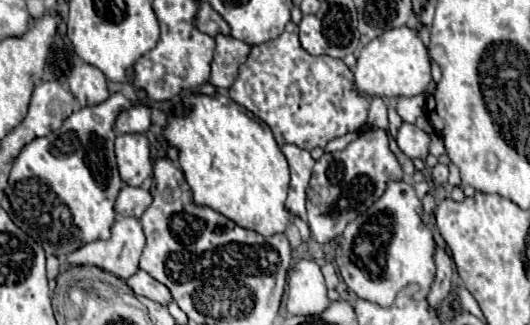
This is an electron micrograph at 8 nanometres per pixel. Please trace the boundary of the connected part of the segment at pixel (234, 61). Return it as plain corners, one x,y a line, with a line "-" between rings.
216,35
214,39
218,47
214,53
210,83
218,89
230,89
238,77
238,69
246,63
250,55
250,45
224,35

